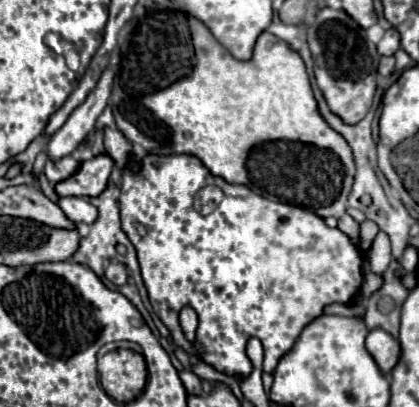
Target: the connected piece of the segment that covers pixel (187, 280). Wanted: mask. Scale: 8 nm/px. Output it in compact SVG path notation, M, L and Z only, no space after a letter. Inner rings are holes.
M135 152L131 154L131 162L135 162L139 166L139 170L133 170L129 164L123 168L123 174L121 174L121 196L119 196L119 212L121 212L121 228L123 232L129 236L129 240L133 242L135 250L137 250L137 260L139 260L139 266L141 266L141 274L143 274L143 282L147 286L147 292L149 292L149 300L153 304L153 310L155 314L161 318L161 322L169 328L171 332L171 338L177 346L181 346L187 354L193 354L193 356L199 356L203 362L207 362L209 366L213 366L217 372L223 372L227 376L237 376L237 378L247 378L251 374L251 364L247 362L247 354L245 354L245 346L249 342L249 338L259 338L261 344L263 344L263 350L265 350L265 358L263 358L263 372L267 374L273 374L279 360L295 346L295 340L299 338L299 334L303 332L303 328L307 324L311 324L315 318L319 318L323 314L323 308L329 306L329 304L351 304L361 286L363 286L363 256L369 252L369 248L373 246L373 240L375 236L379 234L379 226L373 222L373 220L365 220L359 224L359 244L355 244L345 232L341 232L339 228L329 228L325 224L325 220L313 212L307 212L303 208L297 208L297 206L291 206L291 204L283 204L283 202L273 202L273 200L267 200L255 192L251 192L247 186L241 186L241 184L229 184L225 182L223 178L219 176L213 176L205 166L203 162L197 158L197 156L191 156L191 154L169 154L169 156L159 156L159 154L145 154L145 156L137 156ZM205 184L215 184L219 186L223 192L225 192L225 198L221 200L221 204L213 210L213 214L209 216L199 216L195 210L193 210L193 194L205 186ZM183 306L191 306L197 316L199 316L199 326L197 326L197 336L195 336L195 342L189 342L179 326L179 310Z

